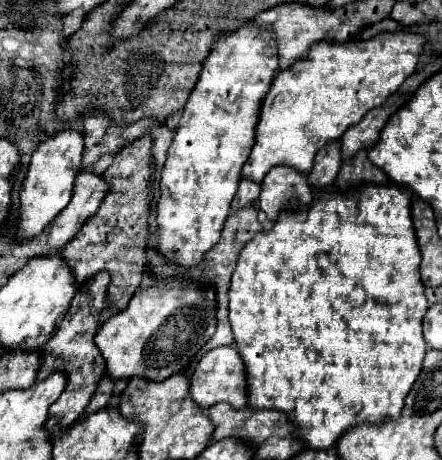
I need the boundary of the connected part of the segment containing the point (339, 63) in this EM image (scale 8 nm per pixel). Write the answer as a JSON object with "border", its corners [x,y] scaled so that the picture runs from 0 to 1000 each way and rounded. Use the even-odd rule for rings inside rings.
{"border":[[[860,72],[842,89],[787,89],[787,93],[710,93],[688,128],[629,154],[611,202],[597,215],[588,263],[579,276],[579,311],[561,350],[552,354],[548,380],[575,398],[593,398],[597,380],[633,354],[647,354],[683,376],[701,376],[719,324],[729,324],[747,302],[765,302],[778,285],[805,272],[837,237],[864,228],[941,150],[959,89],[932,80],[932,72]]]}

